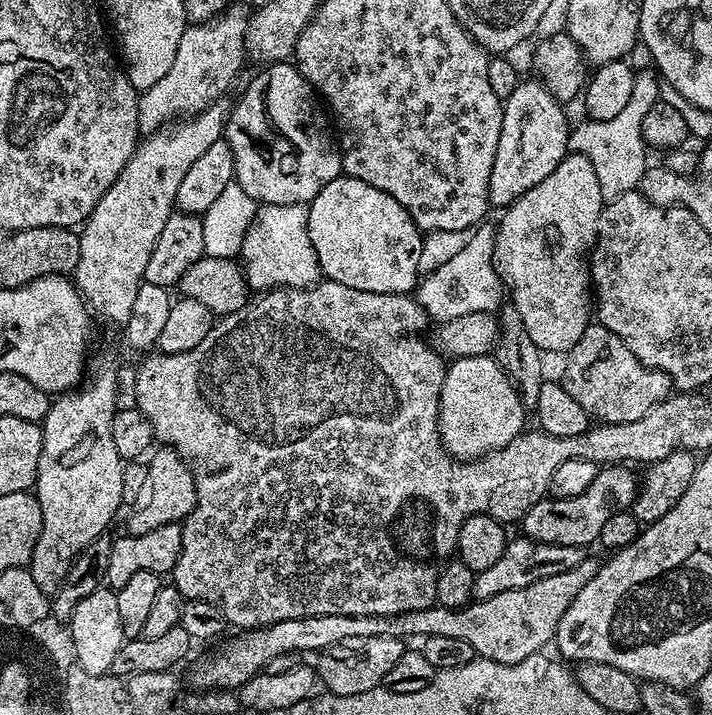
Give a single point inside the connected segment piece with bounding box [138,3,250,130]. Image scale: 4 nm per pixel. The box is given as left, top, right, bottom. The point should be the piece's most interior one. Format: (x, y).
(209, 57)

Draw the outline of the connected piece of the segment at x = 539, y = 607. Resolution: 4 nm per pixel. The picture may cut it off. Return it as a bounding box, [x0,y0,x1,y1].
[190,558,597,690]

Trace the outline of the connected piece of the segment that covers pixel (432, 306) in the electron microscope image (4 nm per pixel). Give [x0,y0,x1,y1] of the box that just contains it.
[414,222,506,322]

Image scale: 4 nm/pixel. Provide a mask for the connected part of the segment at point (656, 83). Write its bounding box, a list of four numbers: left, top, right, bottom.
[569,67,661,202]

